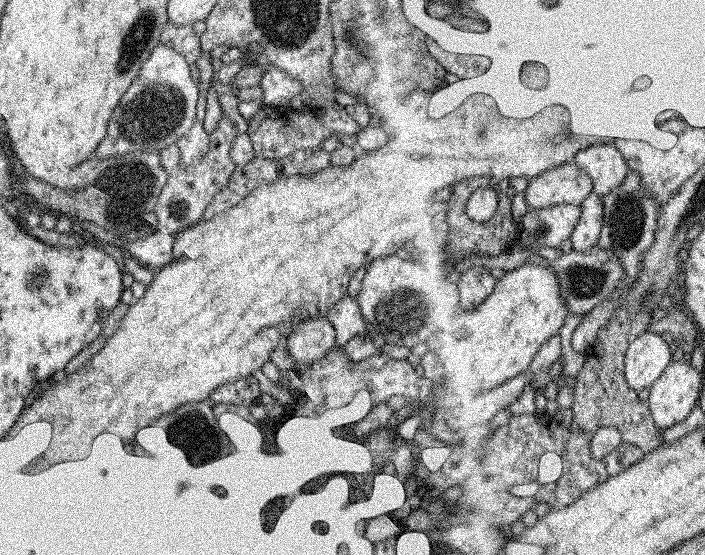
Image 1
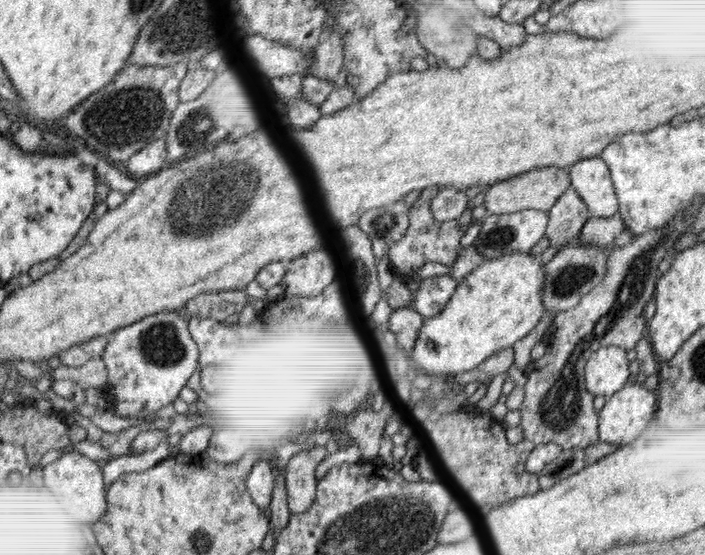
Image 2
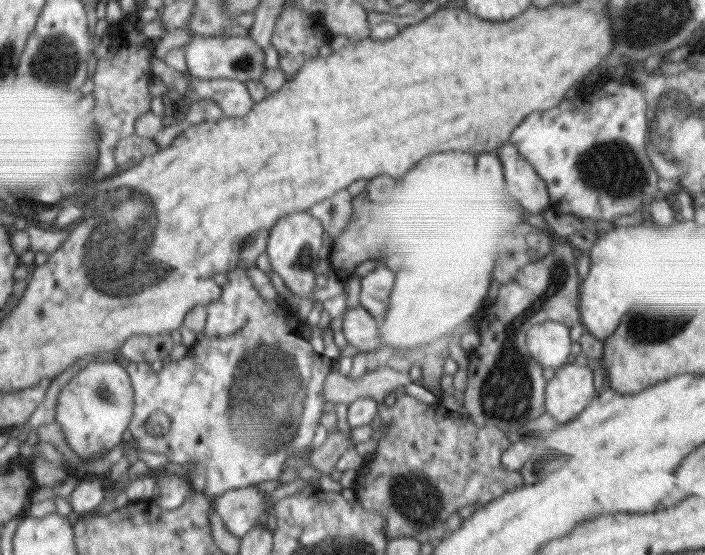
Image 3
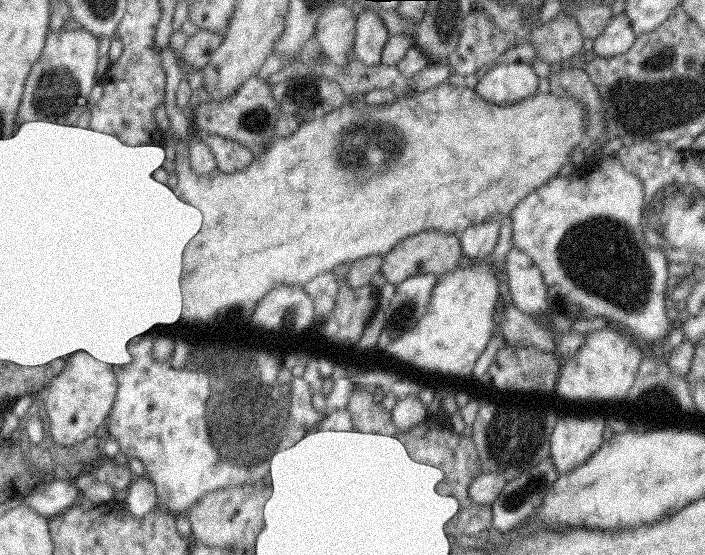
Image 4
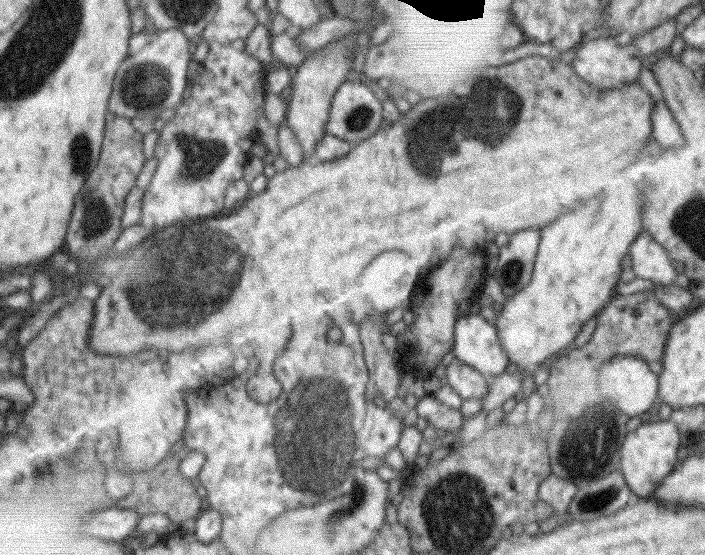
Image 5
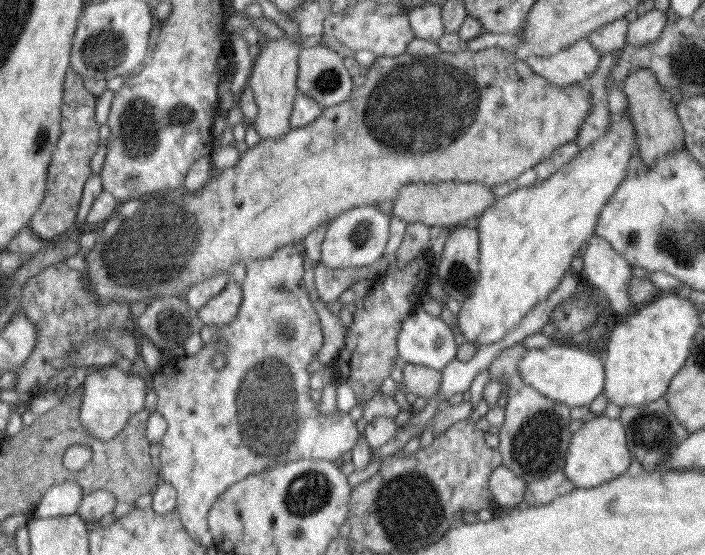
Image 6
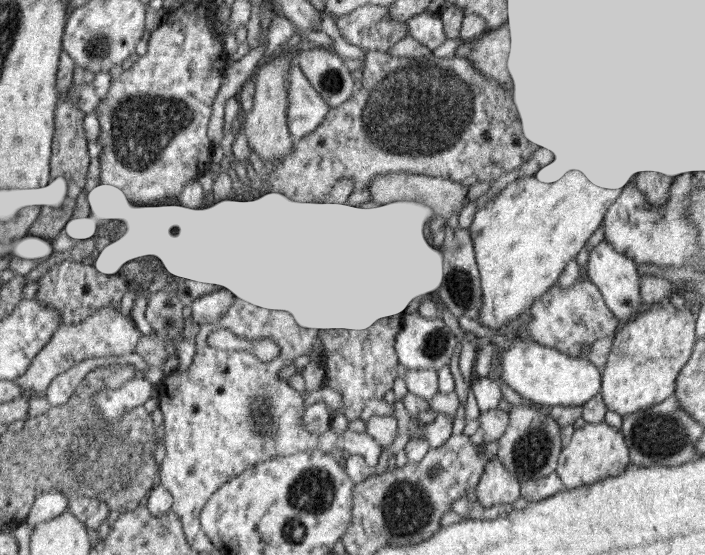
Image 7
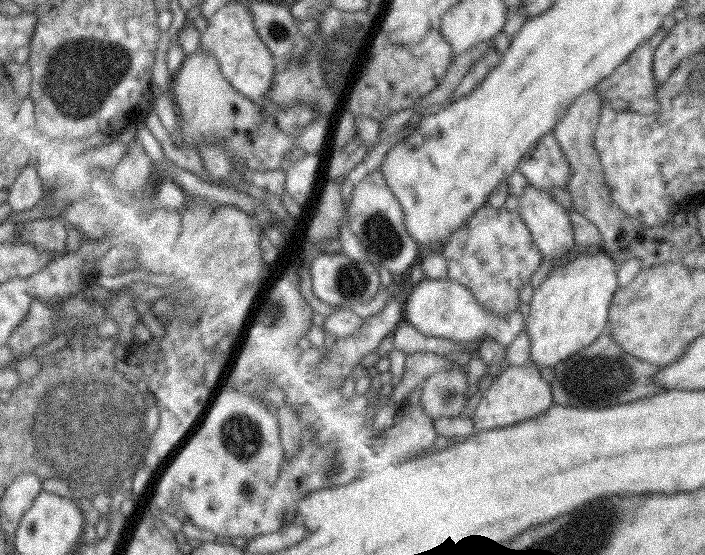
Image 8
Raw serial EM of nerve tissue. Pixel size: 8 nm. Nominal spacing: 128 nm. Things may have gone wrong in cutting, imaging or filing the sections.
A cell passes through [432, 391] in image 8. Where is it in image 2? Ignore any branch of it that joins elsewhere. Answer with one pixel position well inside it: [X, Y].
[557, 407]

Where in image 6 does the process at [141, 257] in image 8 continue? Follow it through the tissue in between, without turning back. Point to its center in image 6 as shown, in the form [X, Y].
[221, 310]

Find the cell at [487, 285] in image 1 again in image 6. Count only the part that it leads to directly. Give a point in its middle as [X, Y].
[426, 342]

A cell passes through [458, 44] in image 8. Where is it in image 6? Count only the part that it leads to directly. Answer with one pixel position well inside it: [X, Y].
[574, 64]

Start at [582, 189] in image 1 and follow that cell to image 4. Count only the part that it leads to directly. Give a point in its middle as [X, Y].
[427, 253]

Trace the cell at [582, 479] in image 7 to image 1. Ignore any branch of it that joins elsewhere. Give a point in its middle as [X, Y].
[672, 399]

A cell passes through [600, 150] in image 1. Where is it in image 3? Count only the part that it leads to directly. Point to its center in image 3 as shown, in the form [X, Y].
[525, 185]

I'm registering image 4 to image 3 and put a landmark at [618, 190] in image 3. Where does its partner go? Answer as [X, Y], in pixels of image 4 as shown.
[610, 277]

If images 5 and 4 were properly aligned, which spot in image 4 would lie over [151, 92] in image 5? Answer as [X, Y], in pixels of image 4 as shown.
[56, 94]

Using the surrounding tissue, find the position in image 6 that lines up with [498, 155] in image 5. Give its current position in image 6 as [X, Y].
[458, 143]

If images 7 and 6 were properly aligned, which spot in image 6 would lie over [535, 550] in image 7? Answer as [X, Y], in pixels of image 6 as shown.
[535, 550]

